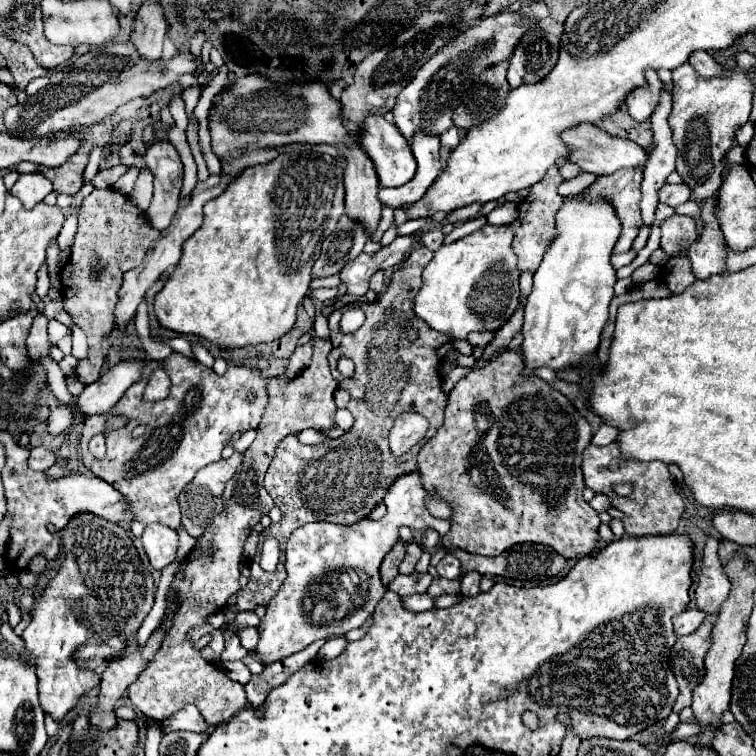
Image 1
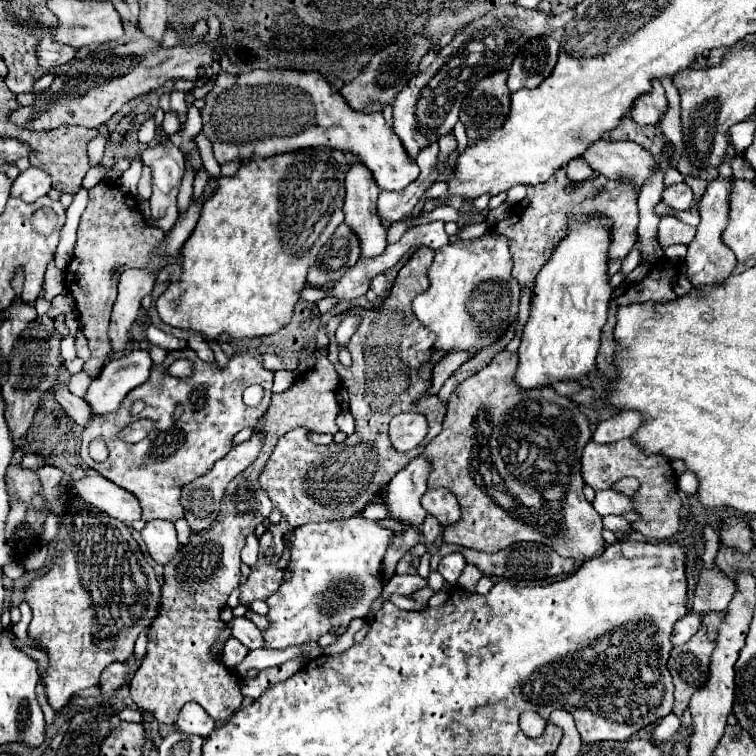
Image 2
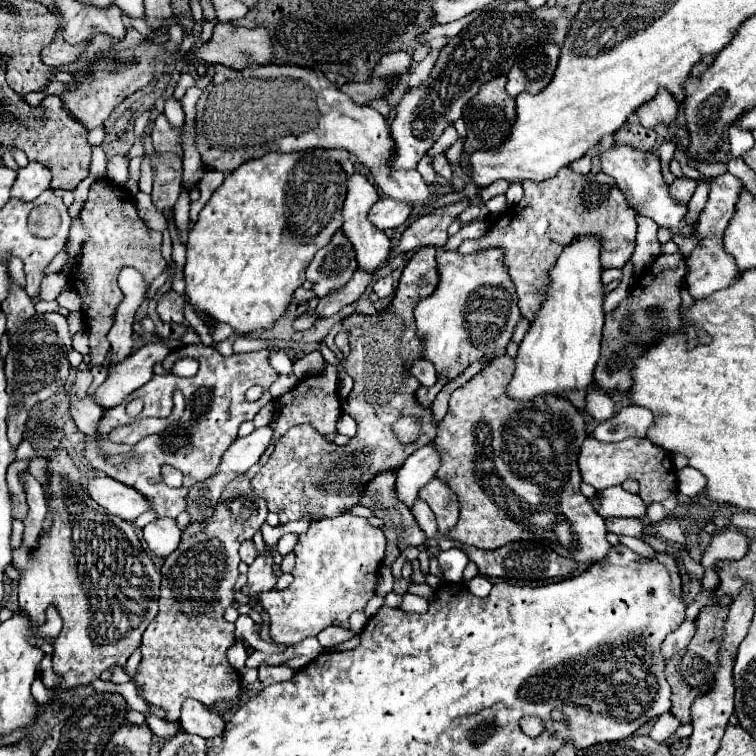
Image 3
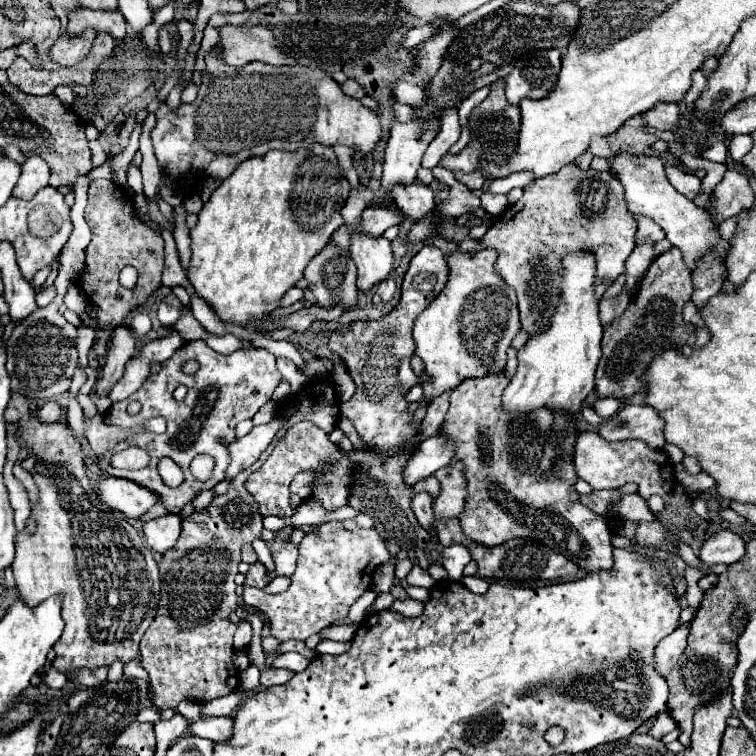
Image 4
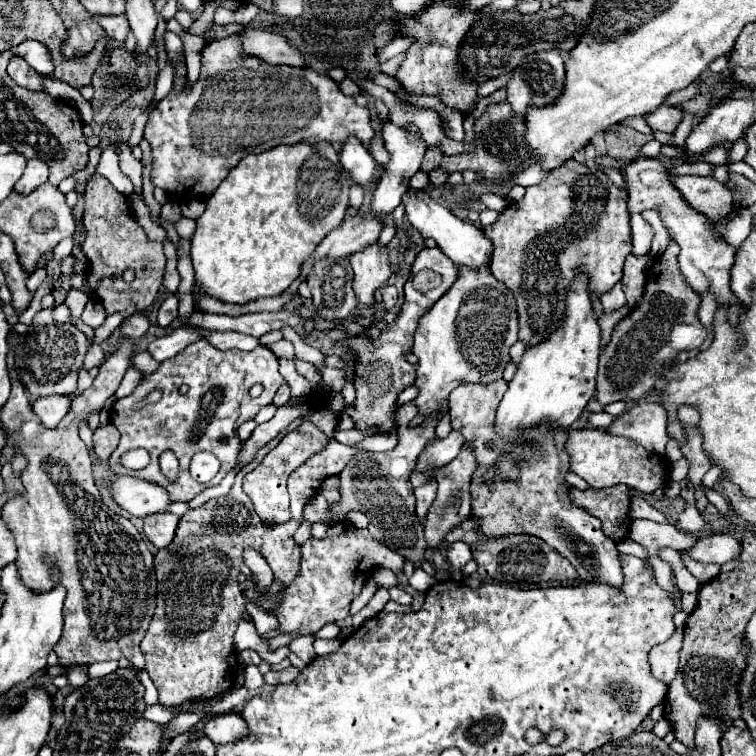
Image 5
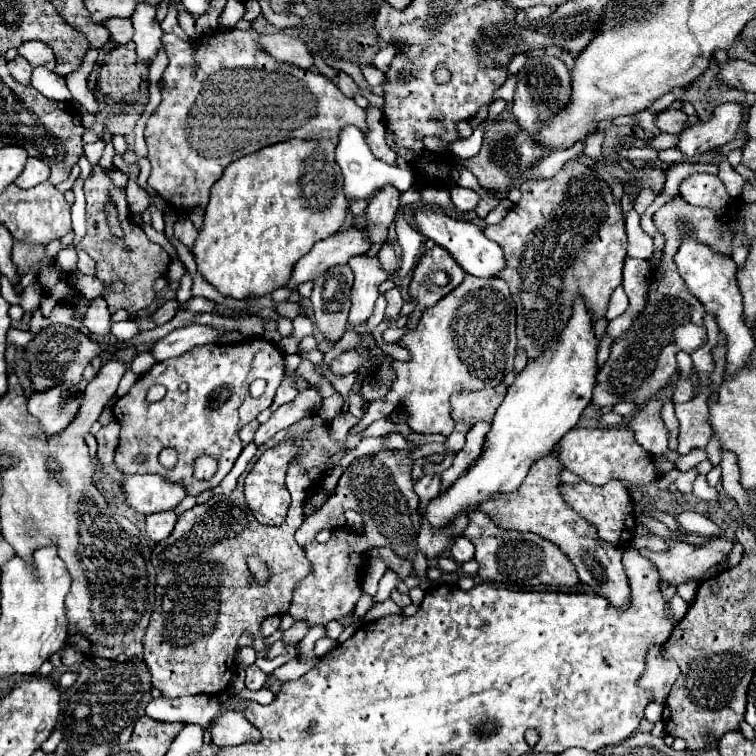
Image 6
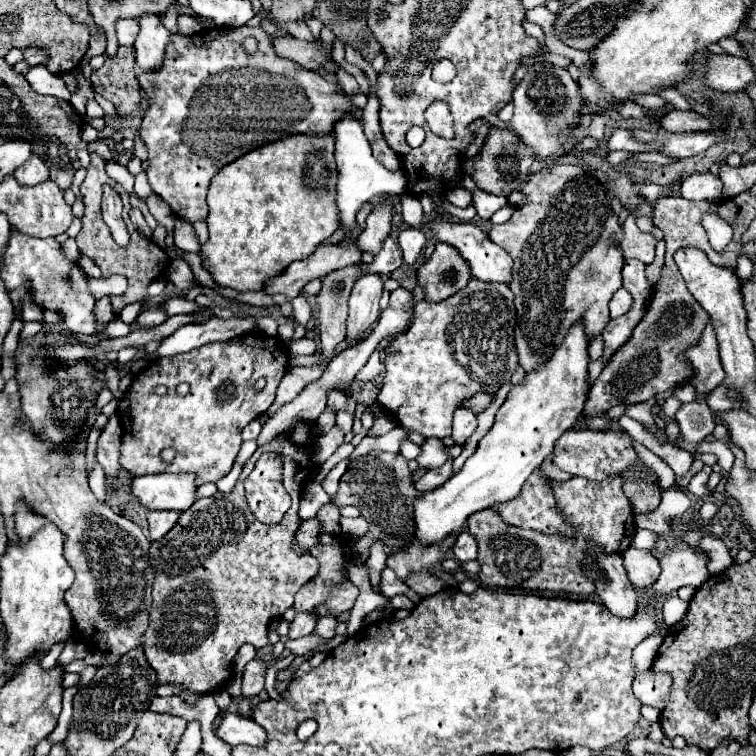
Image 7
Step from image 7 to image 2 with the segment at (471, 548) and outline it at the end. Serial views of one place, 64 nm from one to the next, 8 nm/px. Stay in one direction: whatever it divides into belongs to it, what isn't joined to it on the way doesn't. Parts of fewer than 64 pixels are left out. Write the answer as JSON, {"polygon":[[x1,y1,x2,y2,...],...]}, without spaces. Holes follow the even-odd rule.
{"polygon":[[454,552,454,554,448,554,448,556,444,556,440,560,438,572,444,576,444,580,448,584,456,584,458,578,460,578,460,574,462,574,462,570,464,570,464,566,466,566,464,556,460,556,458,552]]}

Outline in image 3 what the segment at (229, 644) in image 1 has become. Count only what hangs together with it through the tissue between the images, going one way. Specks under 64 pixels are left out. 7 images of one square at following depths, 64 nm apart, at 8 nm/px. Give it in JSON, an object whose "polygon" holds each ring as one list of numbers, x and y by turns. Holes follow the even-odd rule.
{"polygon":[[234,644,228,650,228,662,232,664,232,668,236,668,238,672,244,668,244,662,248,658,248,648,244,644]]}

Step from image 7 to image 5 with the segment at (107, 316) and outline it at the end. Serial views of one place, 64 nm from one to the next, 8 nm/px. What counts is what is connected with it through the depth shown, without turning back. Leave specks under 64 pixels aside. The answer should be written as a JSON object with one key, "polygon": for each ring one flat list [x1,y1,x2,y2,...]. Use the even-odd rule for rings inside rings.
{"polygon":[[96,298,88,300,88,304,86,304,86,308,84,308,84,312,82,312,80,318,92,330,100,328,104,324,104,320,106,320,106,312,104,312,104,306,100,304,100,300,96,300]]}

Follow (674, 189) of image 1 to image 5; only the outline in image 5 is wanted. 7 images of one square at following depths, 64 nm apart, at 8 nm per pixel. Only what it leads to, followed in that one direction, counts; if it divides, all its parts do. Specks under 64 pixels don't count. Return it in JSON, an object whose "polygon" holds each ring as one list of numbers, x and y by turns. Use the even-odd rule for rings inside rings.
{"polygon":[[678,176,674,186,696,212,706,214,716,222,734,210,732,192,712,176]]}

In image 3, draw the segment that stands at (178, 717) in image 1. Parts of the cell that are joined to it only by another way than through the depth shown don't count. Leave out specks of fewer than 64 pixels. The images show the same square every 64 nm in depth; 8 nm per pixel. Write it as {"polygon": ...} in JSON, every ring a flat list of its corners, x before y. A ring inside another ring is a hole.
{"polygon":[[186,700,182,704,180,724,188,734,196,734,202,738,216,738,222,736,226,728,226,720,220,714,212,714,204,708,204,704,196,700]]}

